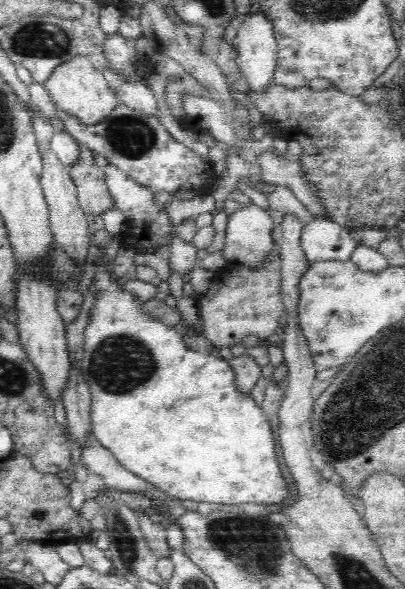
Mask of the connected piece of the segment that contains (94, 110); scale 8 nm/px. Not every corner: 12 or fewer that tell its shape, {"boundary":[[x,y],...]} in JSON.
{"boundary":[[86,56],[53,69],[44,87],[59,110],[86,125],[119,100]]}

